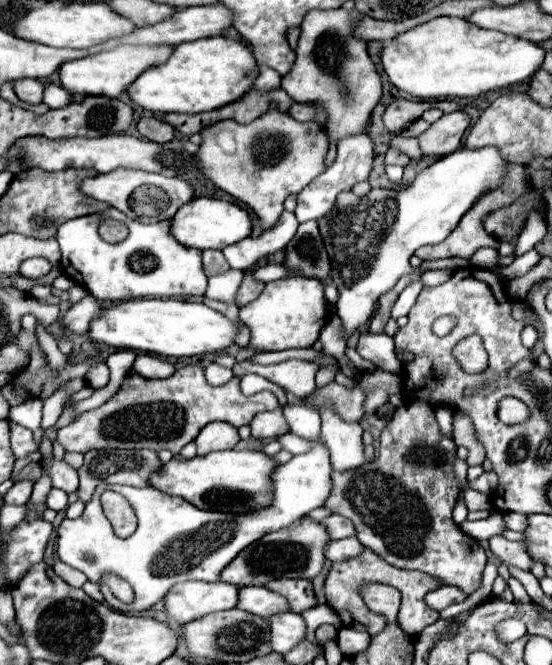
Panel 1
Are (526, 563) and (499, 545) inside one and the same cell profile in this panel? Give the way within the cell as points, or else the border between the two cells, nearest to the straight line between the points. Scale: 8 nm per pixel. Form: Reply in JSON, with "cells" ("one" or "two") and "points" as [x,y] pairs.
{"cells":"one","points":[[506,556]]}

